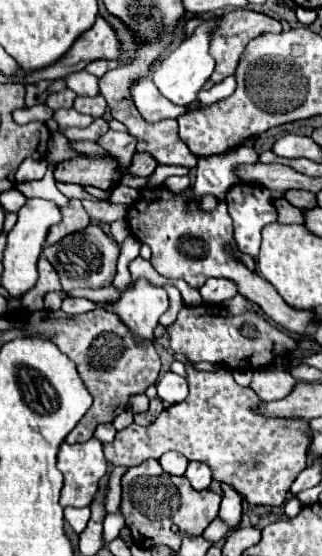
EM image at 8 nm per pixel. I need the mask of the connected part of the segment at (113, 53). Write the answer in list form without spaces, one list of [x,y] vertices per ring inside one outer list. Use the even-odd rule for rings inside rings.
[[[97,16],[97,22],[93,24],[91,30],[87,30],[59,60],[59,64],[53,64],[51,68],[43,68],[39,72],[31,74],[31,82],[39,80],[57,80],[63,76],[69,76],[73,72],[83,70],[89,62],[93,60],[119,60],[121,58],[121,40],[115,32],[115,28],[103,18]]]

